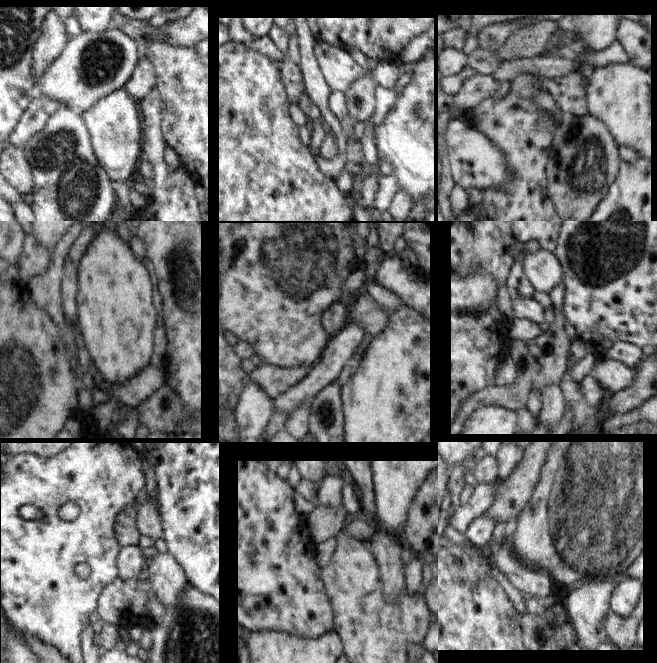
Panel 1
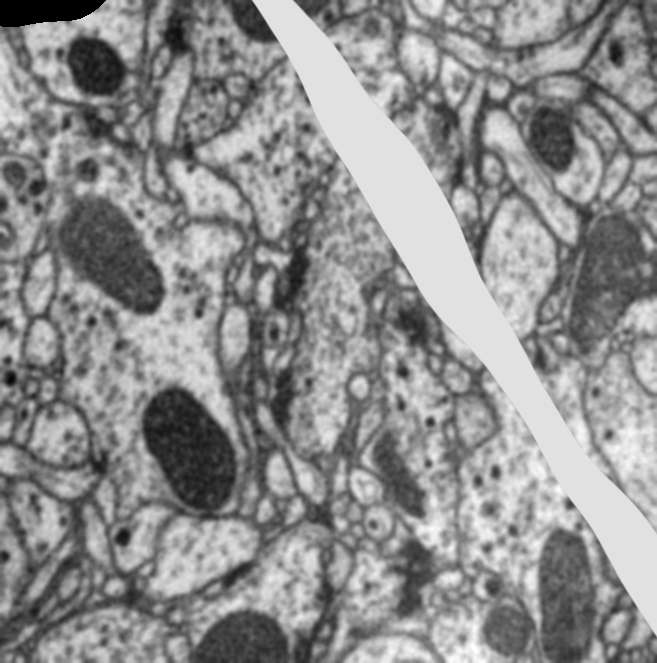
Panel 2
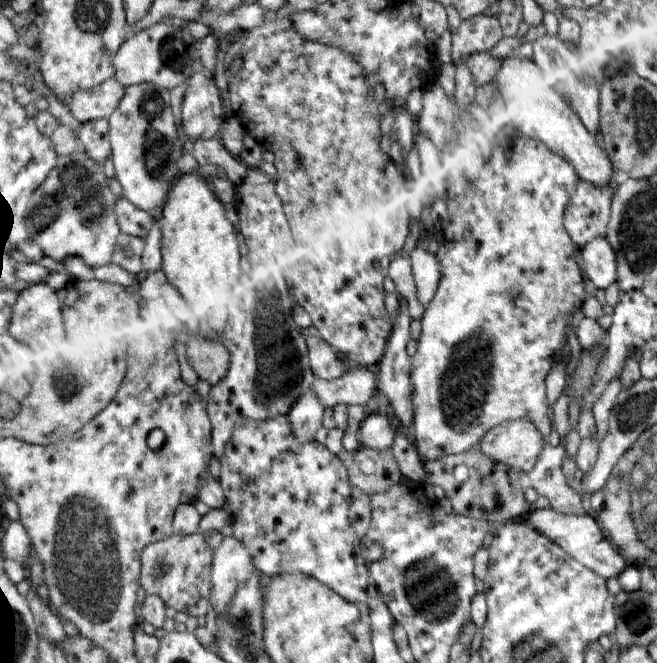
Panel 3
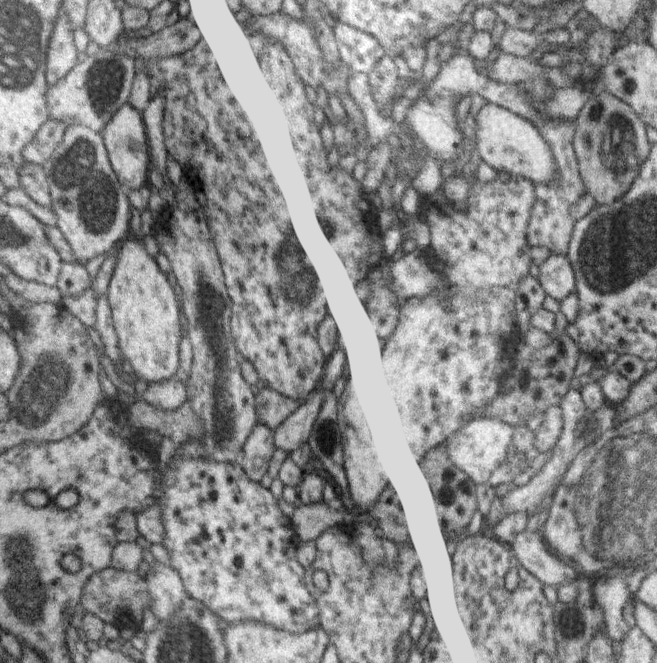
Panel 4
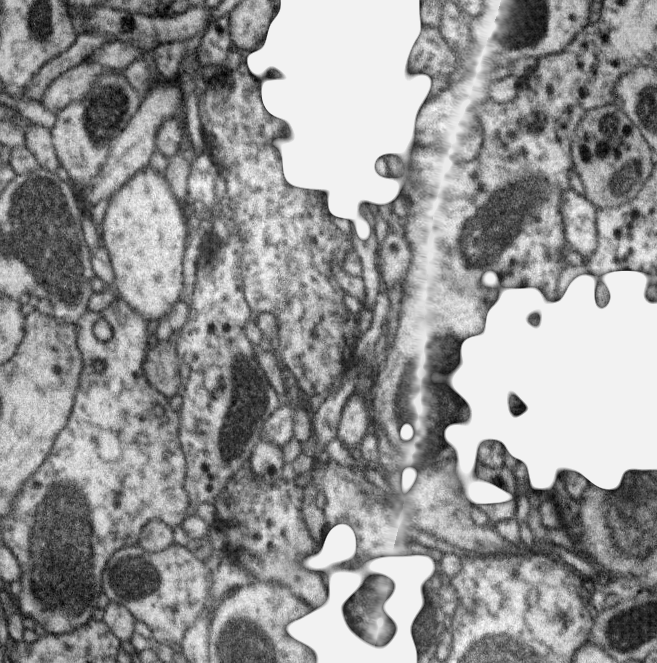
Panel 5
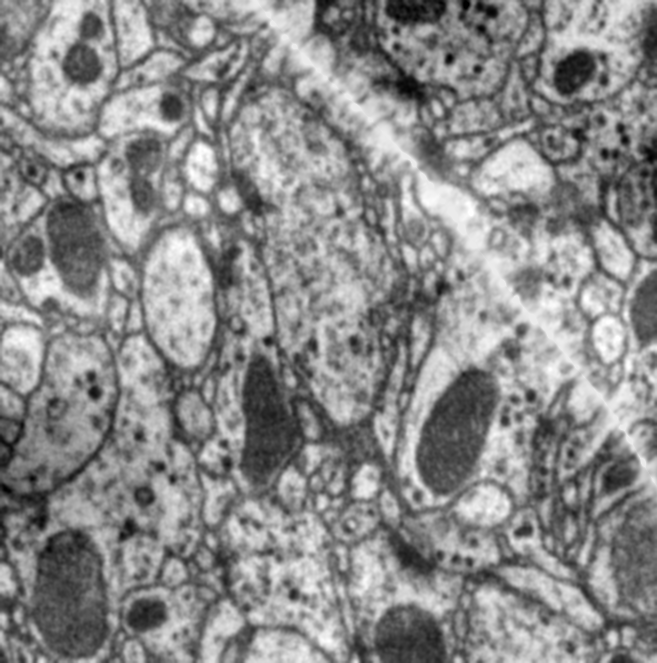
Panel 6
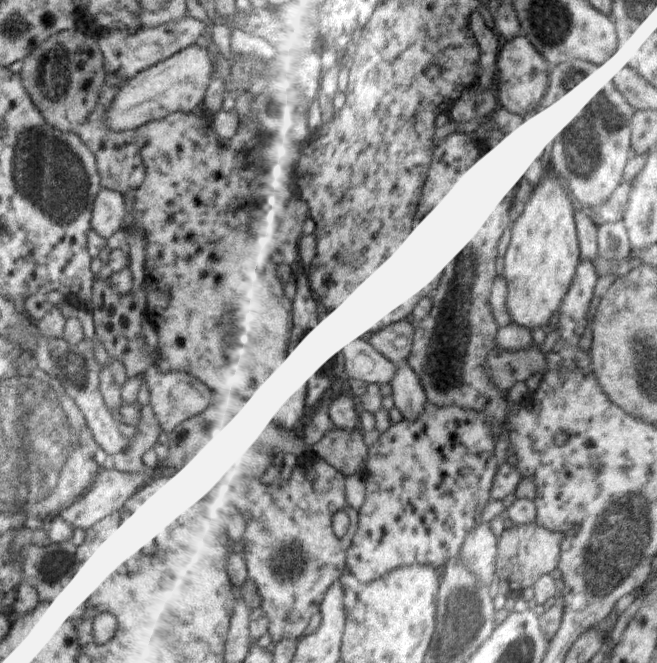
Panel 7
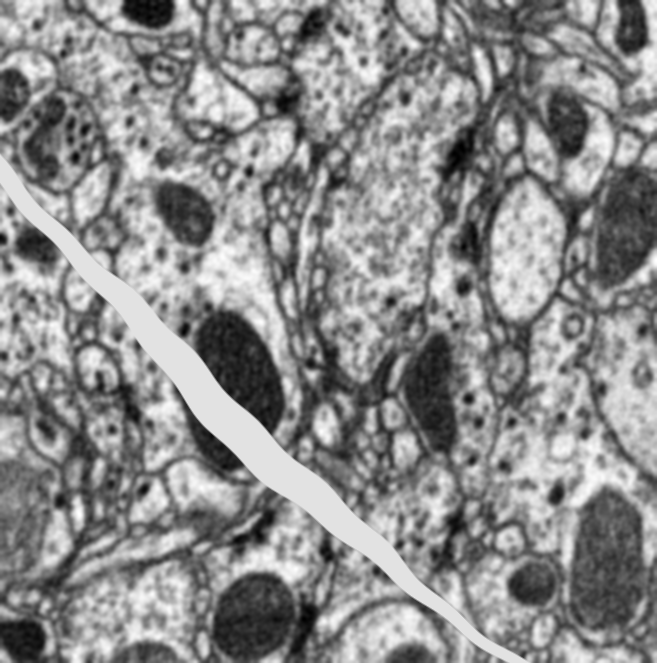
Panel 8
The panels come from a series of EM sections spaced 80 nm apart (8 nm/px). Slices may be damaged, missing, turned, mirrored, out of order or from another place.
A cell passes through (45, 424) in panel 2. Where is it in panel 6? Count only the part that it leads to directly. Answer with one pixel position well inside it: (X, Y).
(583, 400)

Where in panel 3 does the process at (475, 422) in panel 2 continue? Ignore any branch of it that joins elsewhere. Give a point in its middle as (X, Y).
(209, 360)

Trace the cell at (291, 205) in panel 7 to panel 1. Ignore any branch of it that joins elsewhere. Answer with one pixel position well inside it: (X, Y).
(364, 312)

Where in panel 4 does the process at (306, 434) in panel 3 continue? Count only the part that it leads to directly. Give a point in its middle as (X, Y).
(256, 455)

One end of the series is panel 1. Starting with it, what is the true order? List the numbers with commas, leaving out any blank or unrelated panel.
1, 4, 7, 3, 6, 8, 5, 2

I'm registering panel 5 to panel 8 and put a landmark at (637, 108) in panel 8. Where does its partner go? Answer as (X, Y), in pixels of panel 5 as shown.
(31, 109)

